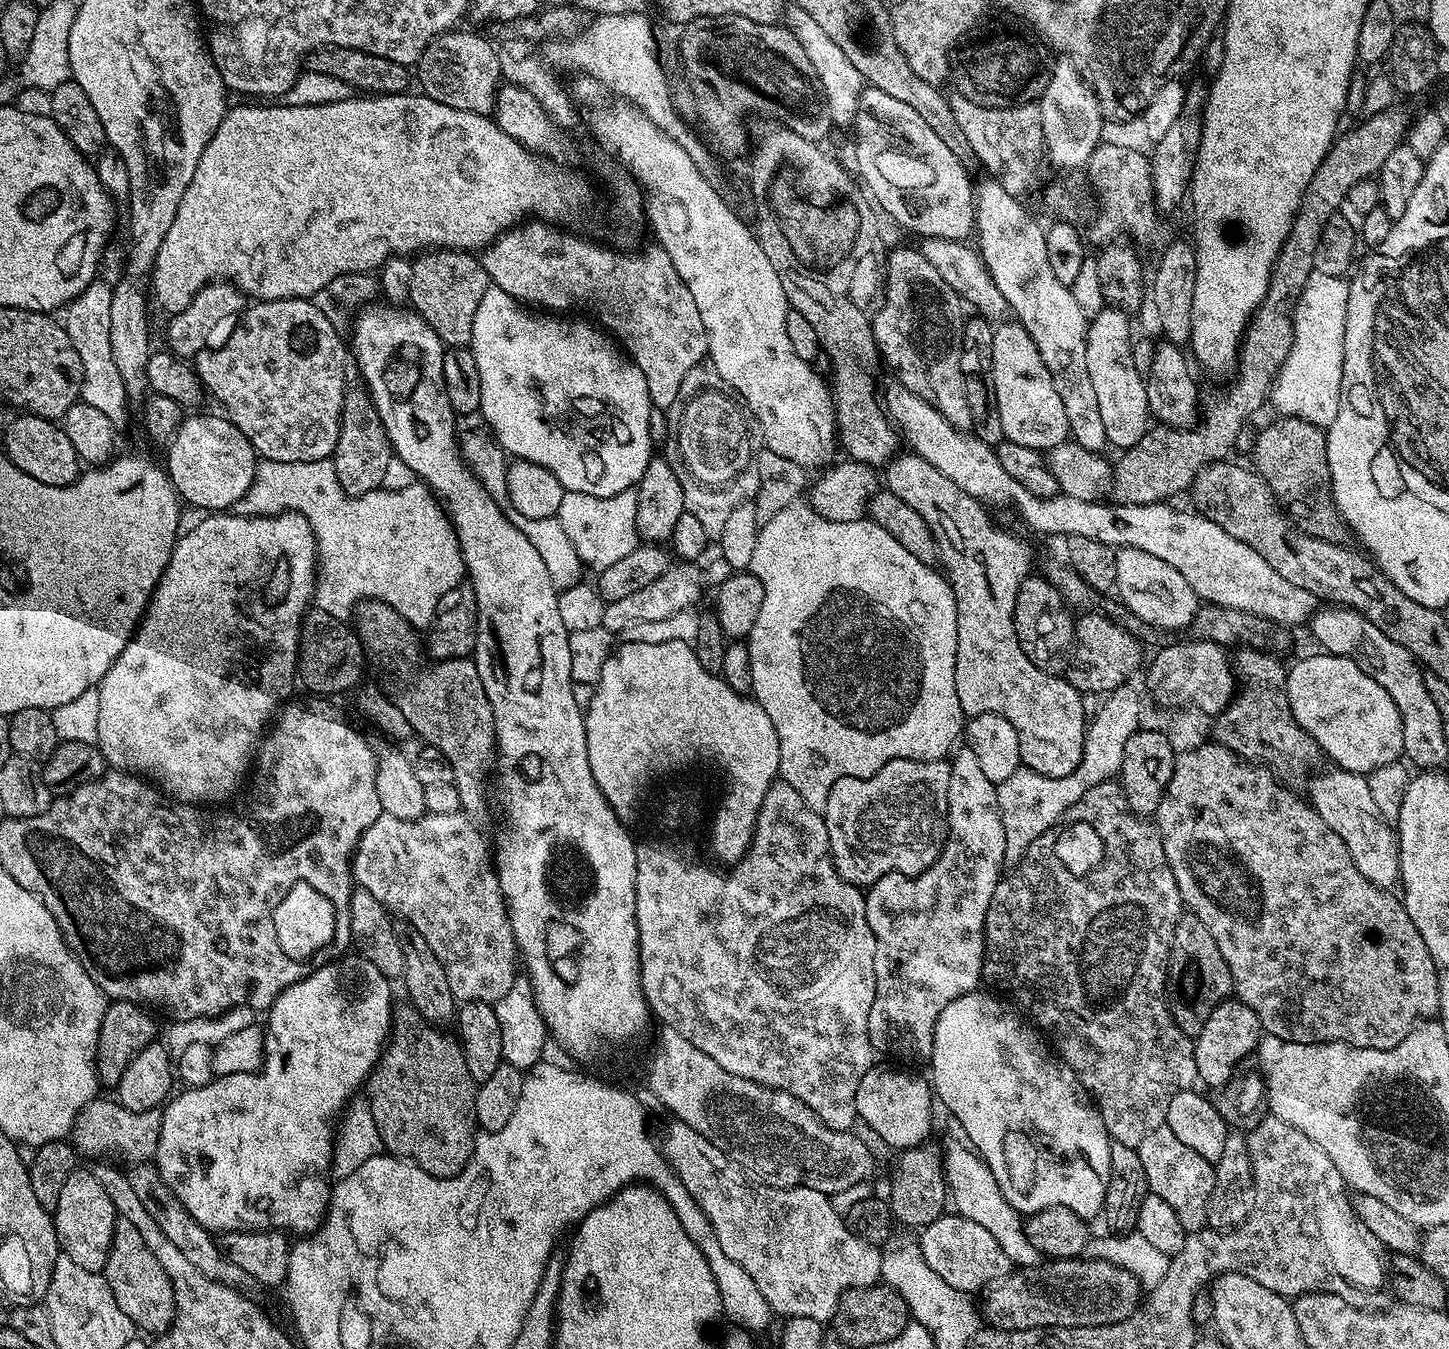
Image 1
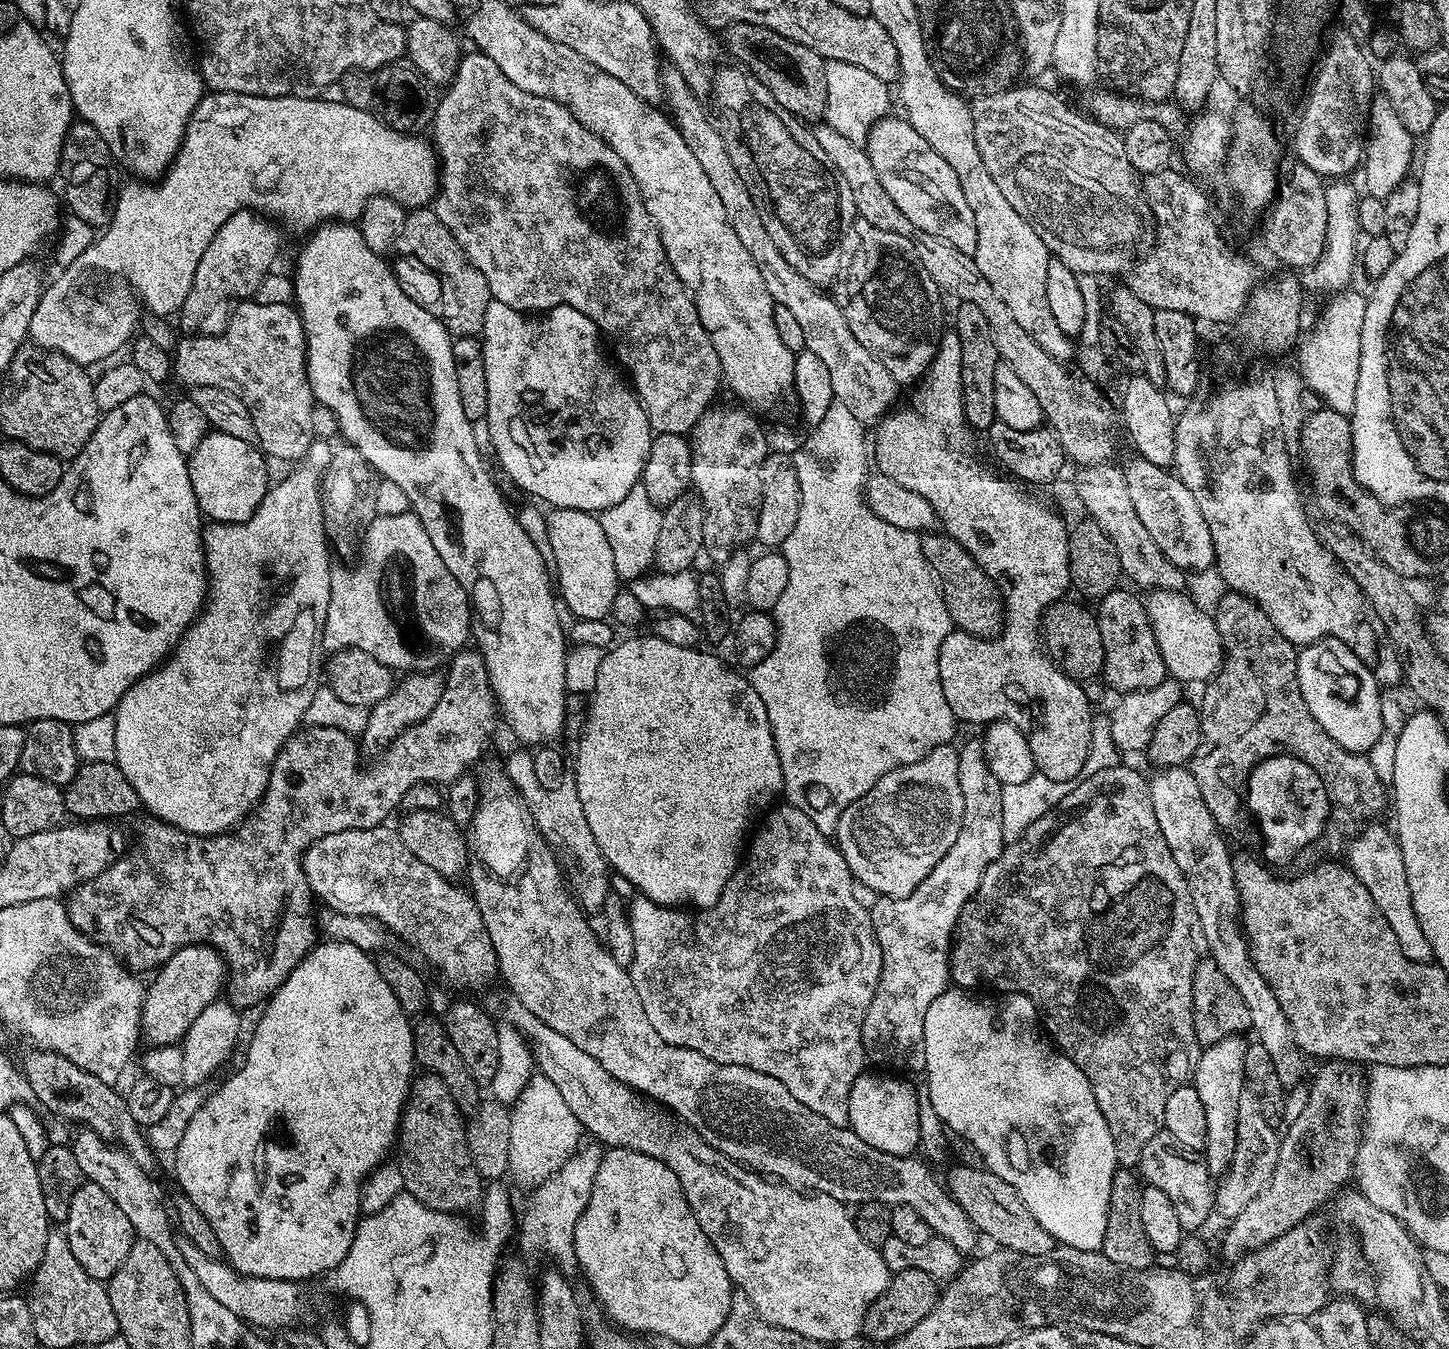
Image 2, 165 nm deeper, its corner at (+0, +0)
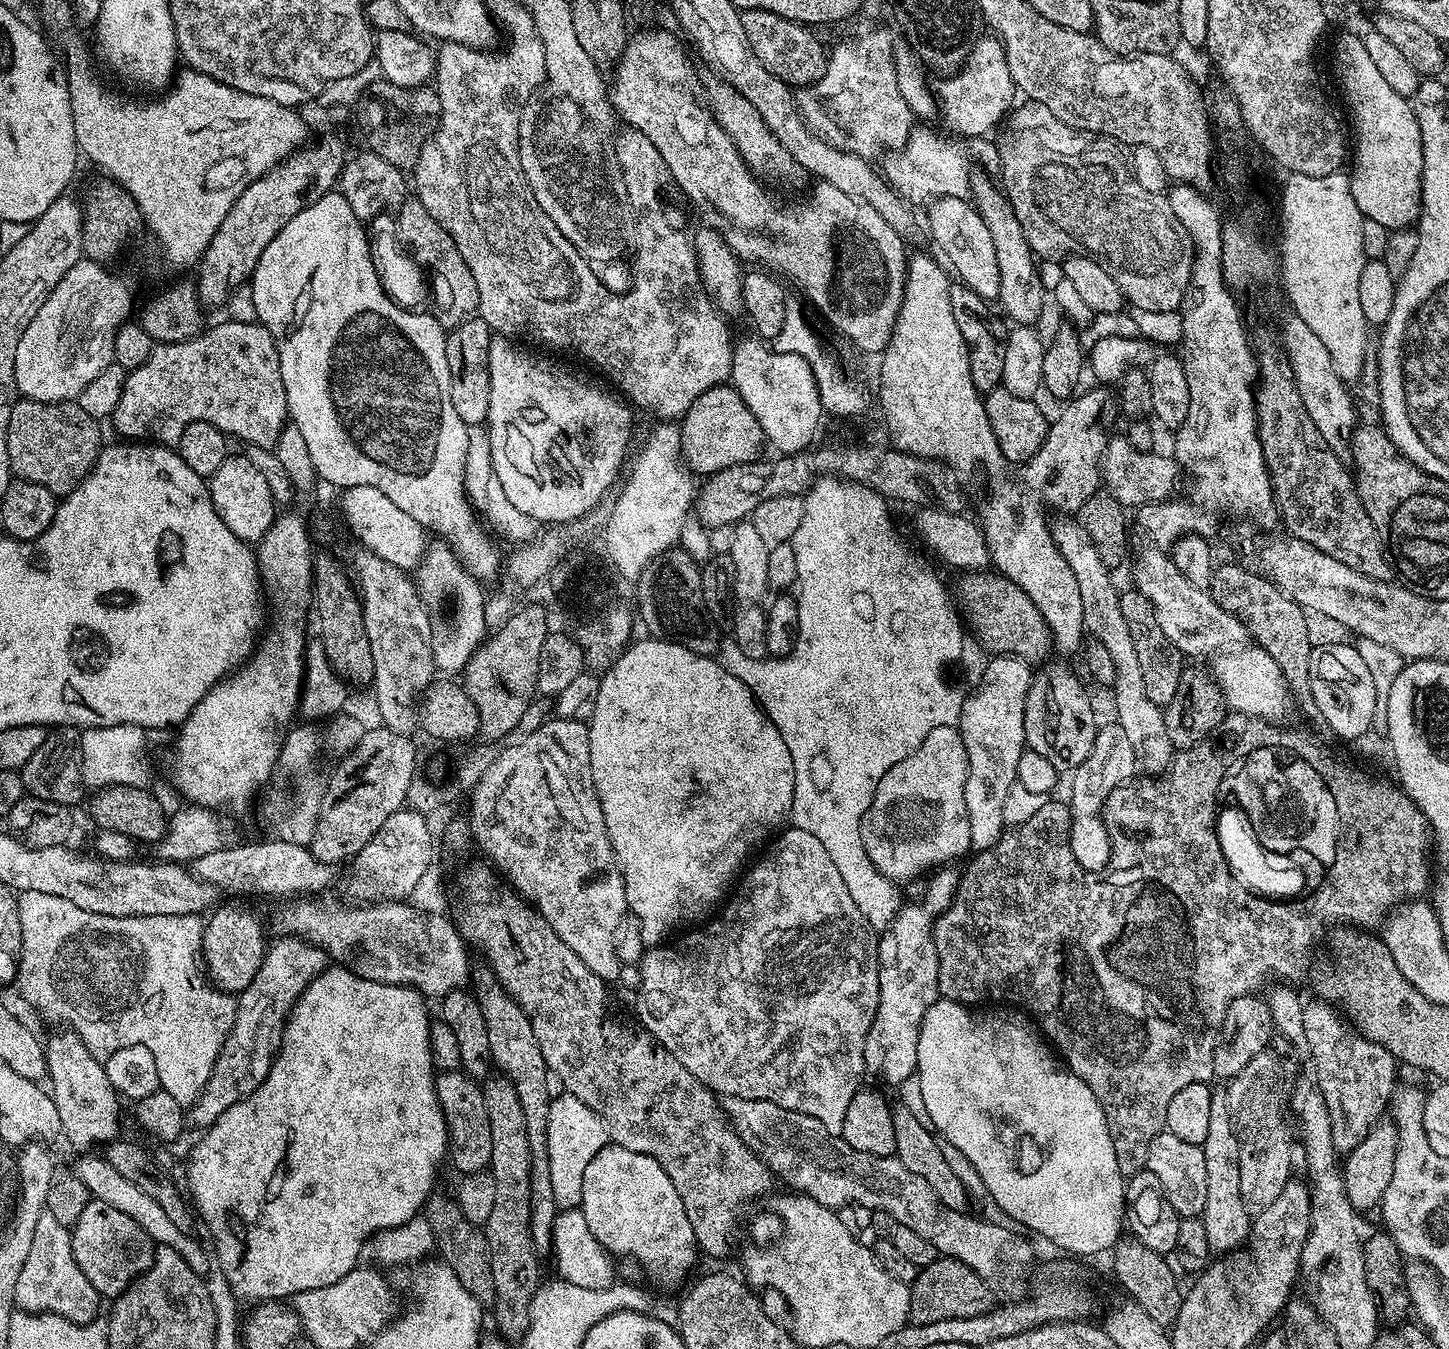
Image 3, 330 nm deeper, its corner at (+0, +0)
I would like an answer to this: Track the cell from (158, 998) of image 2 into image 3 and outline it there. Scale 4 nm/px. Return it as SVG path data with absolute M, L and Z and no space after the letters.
M232 904L219 908L207 917L209 920L204 924L202 964L206 969L207 979L220 991L238 994L246 990L250 982L254 982L254 974L258 974L258 966L262 966L262 958L266 951L264 924L248 908L235 908Z

